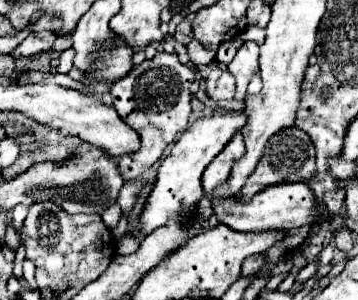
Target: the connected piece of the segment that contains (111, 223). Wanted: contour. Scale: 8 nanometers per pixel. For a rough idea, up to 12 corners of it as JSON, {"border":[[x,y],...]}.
{"border":[[116,202],[100,214],[108,228],[118,224],[122,210]]}

